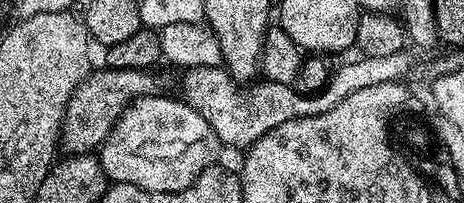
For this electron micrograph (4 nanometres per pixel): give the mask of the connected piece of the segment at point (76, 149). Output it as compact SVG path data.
M106 66L101 70L102 72L94 71L85 77L65 108L61 126L63 148L66 153L90 153L92 150L100 149L117 119L125 113L125 108L141 96L151 96L158 91L157 80L152 76L154 74L152 71L143 68L115 69Z

